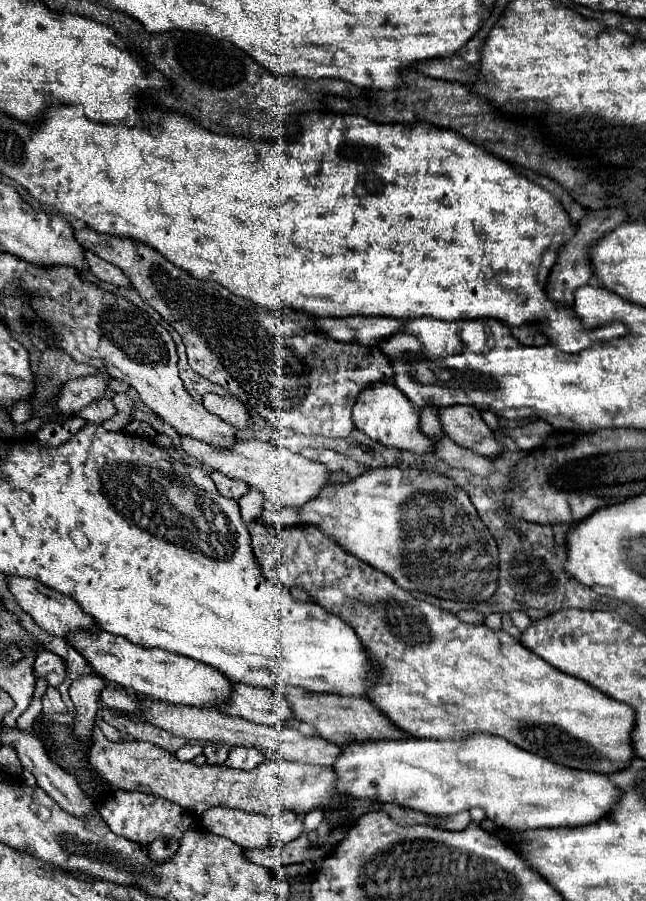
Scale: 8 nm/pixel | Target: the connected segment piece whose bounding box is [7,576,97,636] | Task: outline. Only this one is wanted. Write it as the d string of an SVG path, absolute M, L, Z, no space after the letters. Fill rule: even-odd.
M7 576L7 588L11 596L15 598L15 602L21 606L21 610L27 612L39 628L43 628L45 632L53 636L67 636L69 632L75 632L75 630L97 630L95 624L91 624L93 620L85 612L81 612L81 608L71 598L39 584L37 580L21 578L21 576Z

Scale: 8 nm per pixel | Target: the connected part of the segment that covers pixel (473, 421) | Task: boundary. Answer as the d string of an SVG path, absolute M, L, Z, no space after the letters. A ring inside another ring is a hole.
M451 406L451 408L435 408L435 412L441 420L445 436L451 438L455 444L469 448L481 456L493 456L501 452L493 430L487 428L477 408Z

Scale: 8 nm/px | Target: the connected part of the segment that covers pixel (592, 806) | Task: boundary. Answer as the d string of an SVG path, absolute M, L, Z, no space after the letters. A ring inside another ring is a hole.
M471 734L461 740L427 740L411 736L399 740L351 740L339 748L341 752L333 768L337 774L337 790L347 796L407 806L435 816L453 816L463 810L483 808L495 826L509 830L591 824L603 818L619 798L619 792L607 776L555 764L491 734Z

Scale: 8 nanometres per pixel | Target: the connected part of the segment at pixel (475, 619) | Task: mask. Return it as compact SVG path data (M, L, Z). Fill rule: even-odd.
M461 610L457 616L459 616L459 620L467 622L467 624L481 624L485 618L479 610Z

